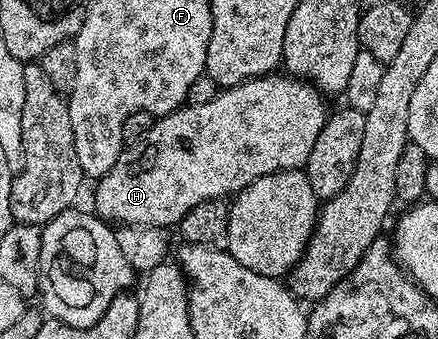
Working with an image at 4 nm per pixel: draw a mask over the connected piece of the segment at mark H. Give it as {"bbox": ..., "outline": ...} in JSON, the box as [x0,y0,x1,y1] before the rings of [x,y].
{"bbox":[93,75,328,229],"outline":[[[293,75],[278,76],[253,77],[251,81],[245,81],[239,85],[232,85],[215,92],[212,103],[196,103],[195,105],[187,103],[174,113],[168,113],[164,117],[157,118],[149,133],[142,140],[127,144],[116,159],[116,163],[112,163],[110,170],[102,177],[97,178],[95,185],[98,186],[94,189],[93,212],[107,223],[119,221],[119,226],[122,227],[145,227],[147,229],[174,227],[184,219],[184,215],[188,215],[188,211],[192,207],[196,207],[196,203],[204,203],[213,197],[225,198],[226,193],[237,195],[245,185],[250,185],[264,175],[272,175],[279,169],[302,169],[312,151],[312,143],[316,143],[316,135],[320,135],[320,131],[326,122],[328,116],[327,98],[305,79],[299,79]]]}

